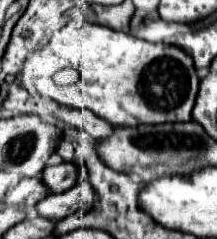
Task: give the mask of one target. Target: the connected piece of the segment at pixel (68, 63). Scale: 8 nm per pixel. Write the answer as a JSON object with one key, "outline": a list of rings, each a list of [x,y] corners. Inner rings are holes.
{"outline":[[[73,18],[51,36],[47,46],[25,60],[23,86],[29,92],[53,98],[61,106],[91,110],[113,126],[139,126],[189,122],[199,78],[189,54],[177,46],[153,44],[127,32]],[[63,68],[75,68],[79,72],[79,82],[71,86],[53,84],[51,76]]]}

